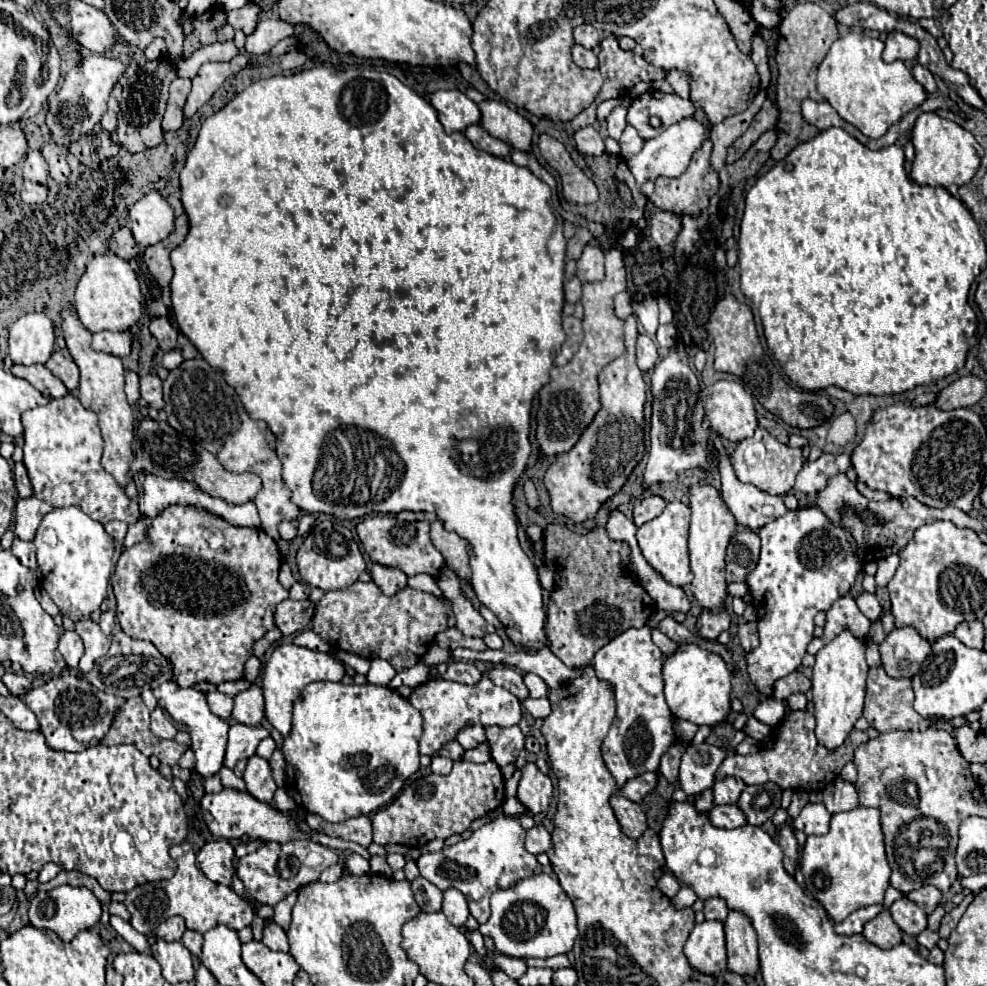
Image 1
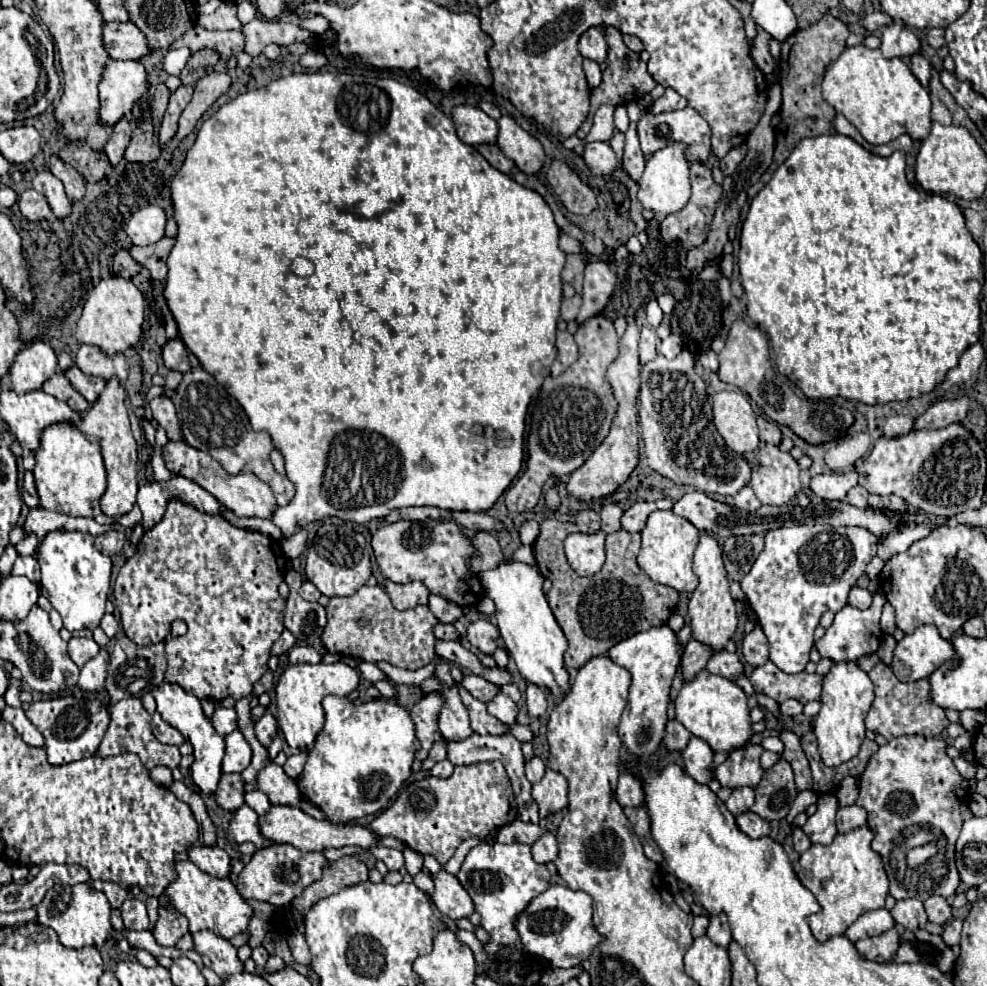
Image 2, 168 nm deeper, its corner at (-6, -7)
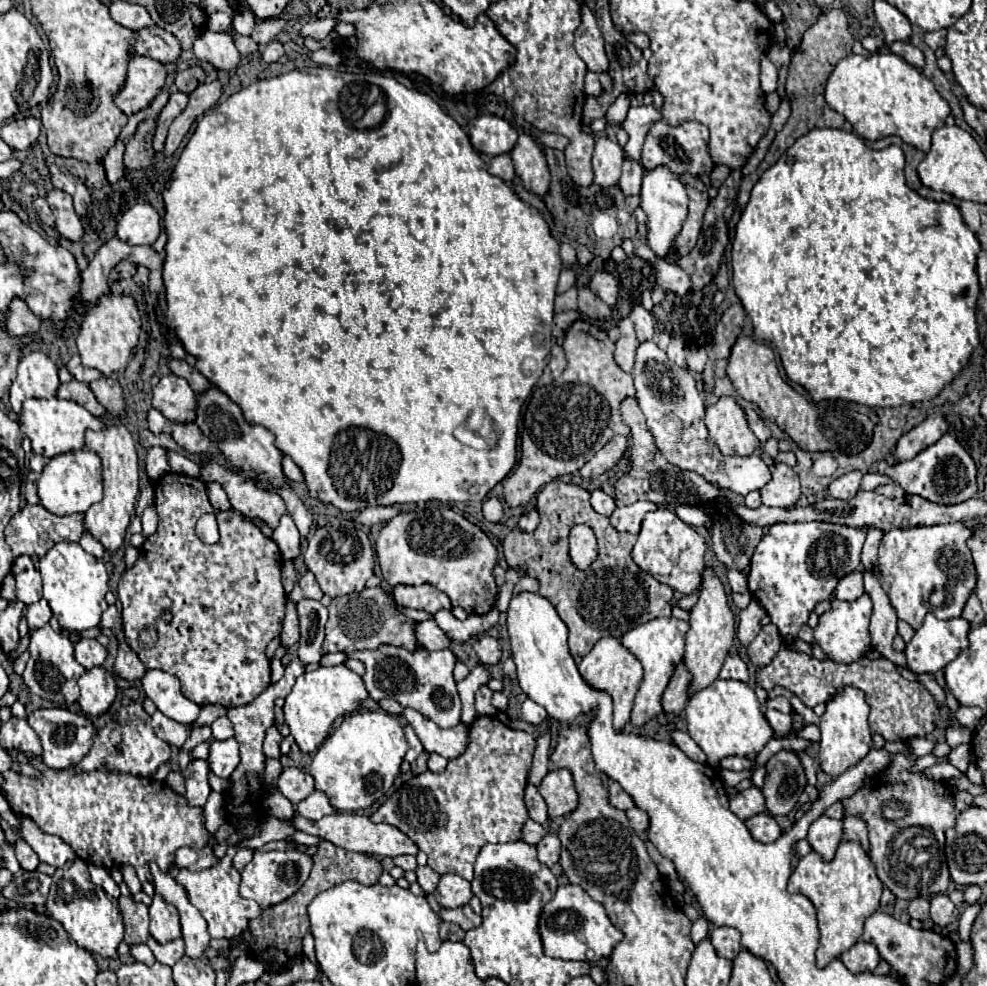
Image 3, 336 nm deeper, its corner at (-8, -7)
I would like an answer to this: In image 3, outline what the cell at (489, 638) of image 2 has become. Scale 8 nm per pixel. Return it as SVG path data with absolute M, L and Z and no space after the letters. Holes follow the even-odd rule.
M489 634L479 636L479 640L473 644L473 648L475 648L475 652L479 656L479 662L483 666L493 666L493 664L501 662L501 646Z

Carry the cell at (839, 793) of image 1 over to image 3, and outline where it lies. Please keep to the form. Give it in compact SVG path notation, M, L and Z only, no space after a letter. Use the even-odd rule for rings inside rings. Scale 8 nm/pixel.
M847 816L847 818L843 818L843 824L845 824L845 838L843 840L857 842L865 852L869 852L869 840L867 840L865 822L861 822L861 818Z

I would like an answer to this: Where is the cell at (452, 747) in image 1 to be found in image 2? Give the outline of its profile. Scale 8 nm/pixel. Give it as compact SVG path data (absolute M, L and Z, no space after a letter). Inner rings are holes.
M435 742L435 746L431 748L431 752L429 752L429 758L427 760L423 760L423 768L425 770L431 770L437 762L441 762L441 760L445 760L447 758L447 742Z

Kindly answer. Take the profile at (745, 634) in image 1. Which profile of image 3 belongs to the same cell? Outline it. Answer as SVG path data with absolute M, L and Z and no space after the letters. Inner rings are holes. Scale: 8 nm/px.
M767 624L767 626L761 628L761 632L755 636L755 640L749 644L749 648L747 648L749 660L757 668L763 668L763 666L767 666L771 662L771 658L777 654L781 644L783 644L783 638L781 638L777 626Z

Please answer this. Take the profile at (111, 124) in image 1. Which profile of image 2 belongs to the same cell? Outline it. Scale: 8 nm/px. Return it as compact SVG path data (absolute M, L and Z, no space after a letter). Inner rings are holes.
M121 120L113 126L113 134L109 138L109 142L105 144L105 154L109 158L109 162L115 166L121 158L123 158L123 152L127 148L127 142L131 138L131 130L129 130L129 122L127 120Z

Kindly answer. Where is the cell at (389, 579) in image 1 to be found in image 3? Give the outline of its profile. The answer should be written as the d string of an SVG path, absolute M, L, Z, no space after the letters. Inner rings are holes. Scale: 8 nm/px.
M423 584L423 586L395 586L393 588L395 602L405 608L423 610L427 614L435 614L439 610L451 610L449 598L439 592L435 586Z

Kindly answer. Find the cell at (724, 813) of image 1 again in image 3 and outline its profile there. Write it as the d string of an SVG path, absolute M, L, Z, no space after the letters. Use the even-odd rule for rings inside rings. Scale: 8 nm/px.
M757 814L757 816L749 818L745 824L747 824L751 836L757 842L763 842L763 844L771 844L771 842L775 842L781 836L779 824L769 814Z

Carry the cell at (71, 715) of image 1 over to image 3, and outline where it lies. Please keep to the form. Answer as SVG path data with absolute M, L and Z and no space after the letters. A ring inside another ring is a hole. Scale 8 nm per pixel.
M39 708L33 710L31 716L27 718L29 726L37 732L41 746L43 746L43 754L41 760L45 766L53 768L53 770L65 770L71 768L73 764L77 764L91 748L93 744L93 724L87 716L77 716L65 708Z

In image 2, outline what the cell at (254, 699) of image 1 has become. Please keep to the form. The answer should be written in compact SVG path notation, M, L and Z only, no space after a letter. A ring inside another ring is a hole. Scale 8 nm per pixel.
M267 708L265 714L255 722L255 736L267 748L271 744L271 740L275 738L275 734L277 734L277 720L271 714L271 710Z

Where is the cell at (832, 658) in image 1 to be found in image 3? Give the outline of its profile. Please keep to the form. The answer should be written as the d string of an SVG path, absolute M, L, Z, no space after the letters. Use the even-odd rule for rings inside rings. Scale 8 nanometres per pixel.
M841 688L833 700L827 702L827 710L821 716L821 742L819 742L819 766L821 770L831 776L837 778L839 774L843 774L845 770L849 770L851 766L855 766L861 758L867 756L867 752L871 750L871 732L869 732L869 724L867 724L867 716L869 716L869 704L865 702L865 694L861 694L861 690L857 688Z

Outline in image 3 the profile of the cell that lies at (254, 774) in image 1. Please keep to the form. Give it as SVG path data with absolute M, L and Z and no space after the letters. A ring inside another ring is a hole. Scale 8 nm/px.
M285 768L281 772L281 776L279 776L277 788L285 798L289 798L293 804L297 804L315 790L313 784L315 784L313 776L307 774L305 770L301 770L301 768Z

